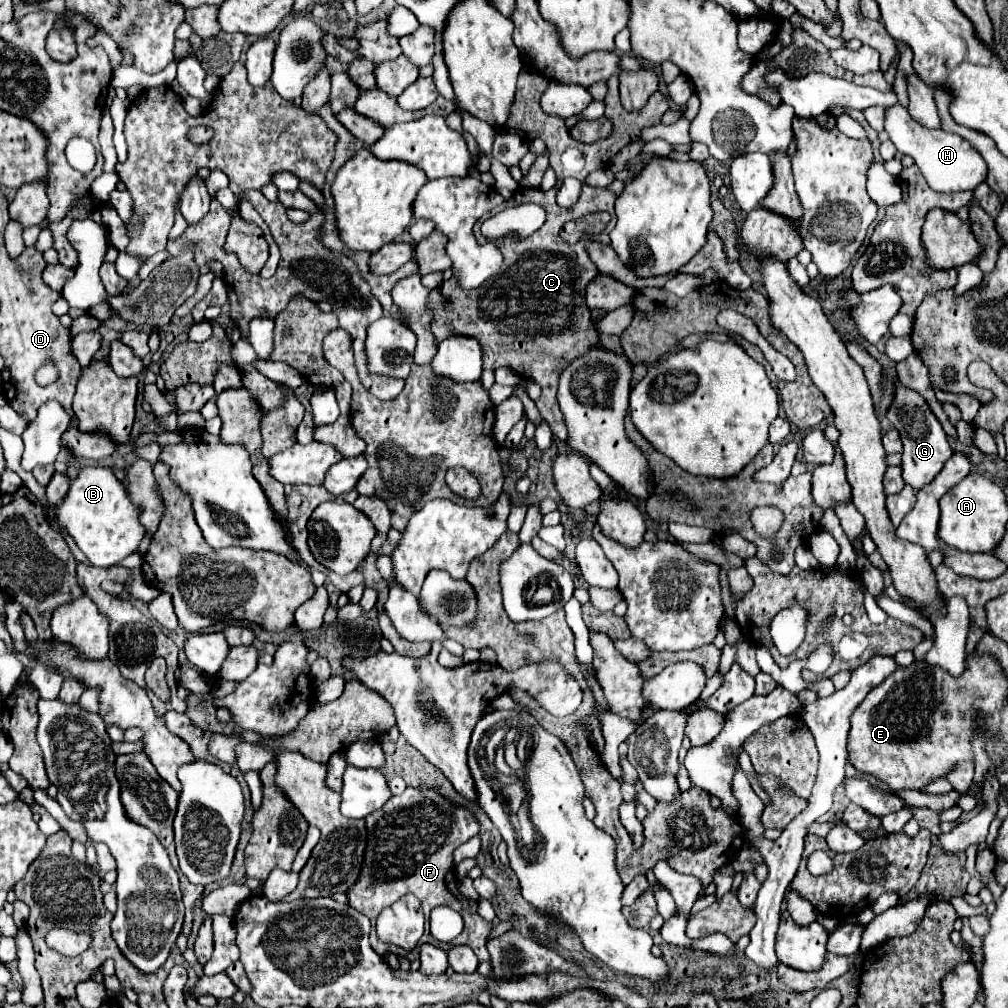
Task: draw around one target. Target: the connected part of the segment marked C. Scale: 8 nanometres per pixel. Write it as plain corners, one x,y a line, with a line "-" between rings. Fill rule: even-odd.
583,183
583,189
581,189
581,195
579,195
579,201
569,207
569,209
563,209
557,205
557,191
559,191
559,185
555,185
553,189
549,191
543,191
543,189
517,189
515,195
507,201
507,205
521,205
521,203
537,203
537,205
547,205
547,223
535,231
533,235
529,235
527,239
519,239
519,241
505,241
501,243
501,253
503,253
503,269
491,277
489,281
485,281
479,289
473,289
473,291
463,291
457,287
457,281
455,279
449,279
445,281
439,291
431,291
429,295
429,305
431,305
431,311
433,311
433,323
431,323
431,329
437,337
437,341
449,337
449,335
469,335
469,337
475,337
479,339
479,343
483,345
483,353
485,353
485,369
497,369
497,367
503,367
503,365
511,365
521,377
525,379
533,379
541,385
543,393
539,397
539,401
535,403
541,417
551,425
553,429
553,435
559,439
559,441
565,441
567,439
567,429
565,429
565,423
563,423
563,415
559,411
559,405
557,405
557,383
559,383
559,373
561,369
565,369
571,359
583,355
587,349
599,345
599,337
597,333
593,331
591,327
591,313
585,305
585,287
587,283
599,275
599,271
595,269
595,265
589,261
585,249
583,249
583,243
585,239
581,239
579,243
575,245
569,245
565,243
561,237
559,237
559,229
563,227
563,223
575,219
575,217
581,217
585,215
585,211
607,211
611,213
611,227
615,225
615,199
617,195
609,189
597,189
597,187
589,187

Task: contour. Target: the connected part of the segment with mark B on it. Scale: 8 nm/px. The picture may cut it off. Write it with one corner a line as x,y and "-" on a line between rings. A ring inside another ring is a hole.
85,467
71,483
67,497
59,507
59,521
65,525
91,565
107,569
137,551
137,545
145,535
141,511
143,509
131,501
127,487
115,477
111,469

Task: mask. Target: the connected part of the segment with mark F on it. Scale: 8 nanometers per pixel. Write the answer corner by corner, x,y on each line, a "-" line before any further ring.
407,787
403,795
391,797
391,801
387,801
379,811
365,817
365,823
369,841
361,875
347,891
349,905
367,915
373,925
379,913
405,893
413,893
421,899
425,917
429,917
433,907
449,905
459,911
465,921
459,943
469,945
477,953
479,961
487,961
489,953
485,949
485,941
493,923
485,921
477,913
477,901
465,899
459,893
459,881
453,865
453,851
479,833
481,825
475,815
467,807
451,803
437,787

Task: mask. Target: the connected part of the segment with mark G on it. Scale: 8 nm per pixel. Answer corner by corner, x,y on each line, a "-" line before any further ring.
901,383
897,385
895,401
891,403
887,417
893,423
893,427
899,431
901,441
903,441
903,463
901,463
903,479
913,489
921,489
923,485
931,483
941,473
945,461
953,455
947,435
941,429
935,415
931,413
931,409
927,407
927,403
923,401
923,397
911,389
905,389

